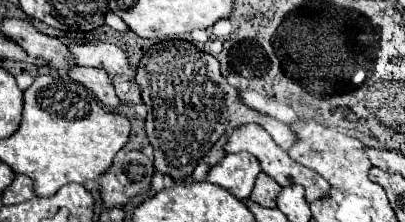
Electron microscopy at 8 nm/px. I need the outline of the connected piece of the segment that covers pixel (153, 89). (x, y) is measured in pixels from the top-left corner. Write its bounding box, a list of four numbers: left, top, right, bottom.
[136,40,296,180]

